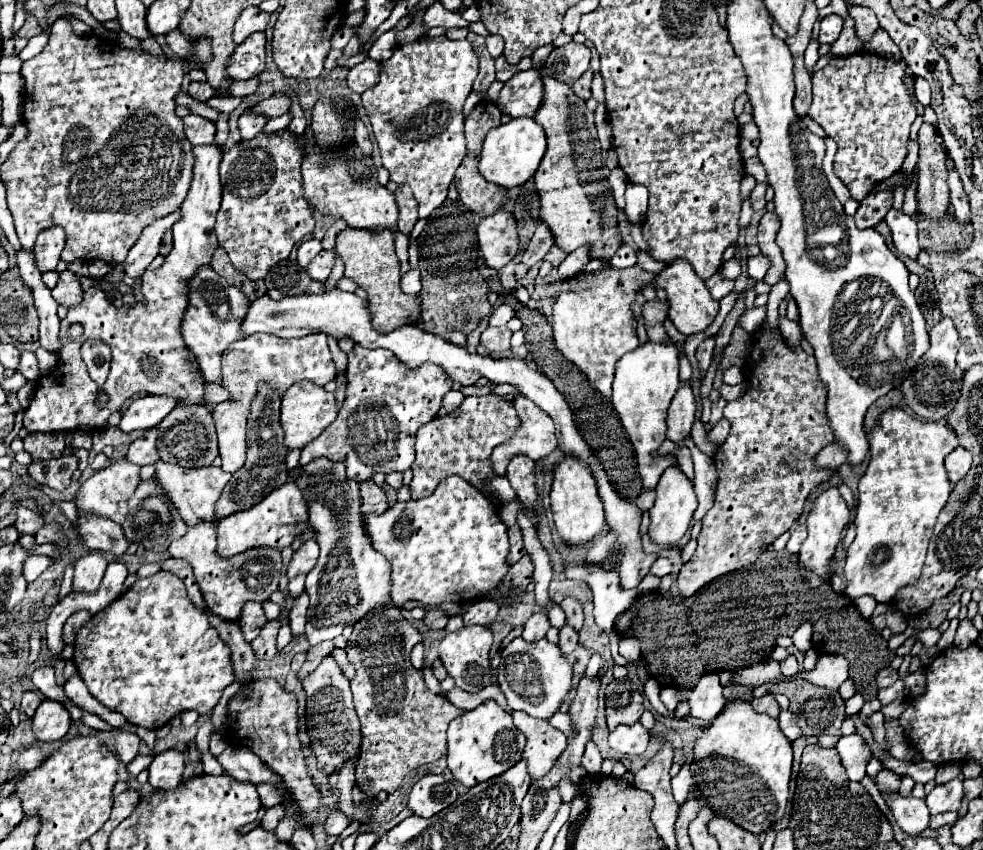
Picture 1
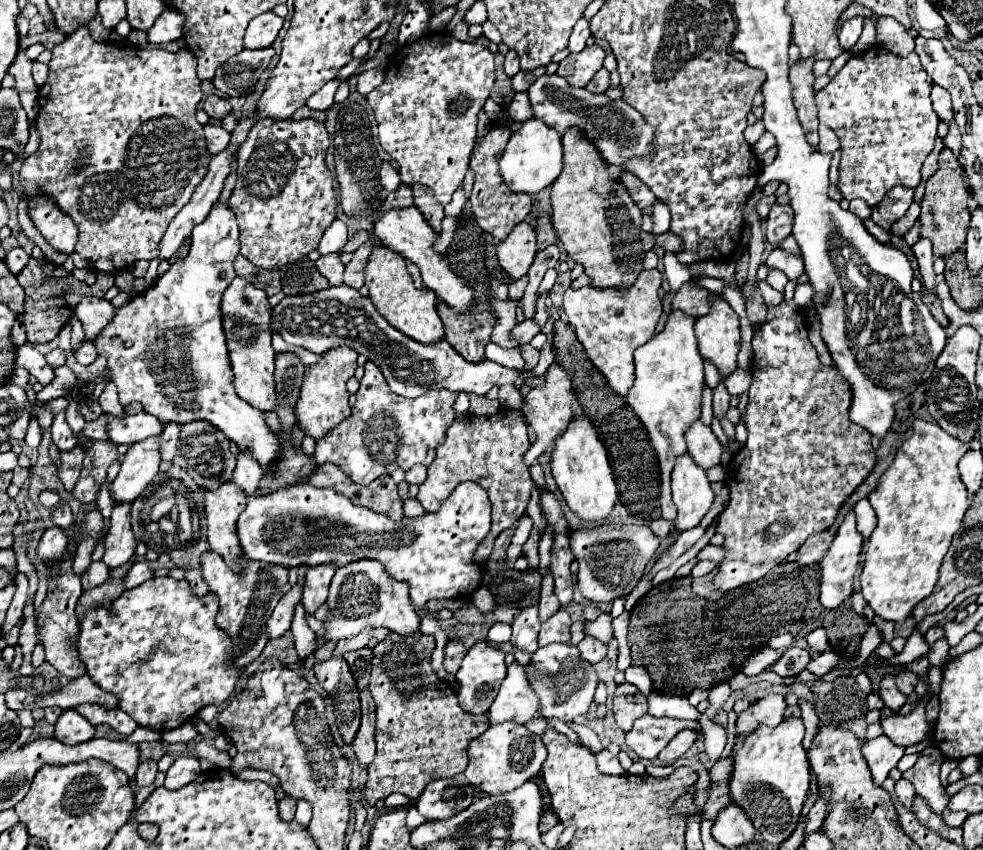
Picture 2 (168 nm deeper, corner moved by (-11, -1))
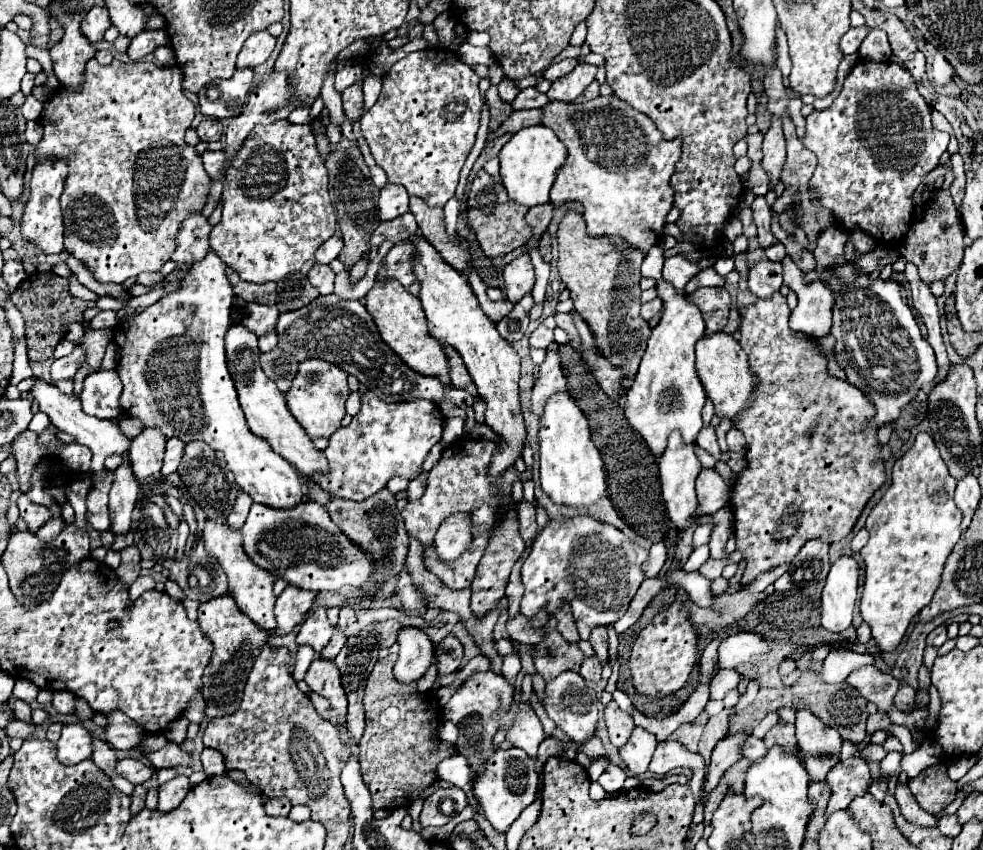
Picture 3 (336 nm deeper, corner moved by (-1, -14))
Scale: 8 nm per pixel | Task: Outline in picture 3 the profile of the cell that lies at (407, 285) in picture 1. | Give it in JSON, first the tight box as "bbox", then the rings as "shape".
{"bbox":[376,240,420,294],"shape":[[[412,240],[394,244],[390,248],[390,252],[384,256],[376,280],[378,282],[398,280],[410,294],[418,294],[420,286],[418,286],[418,280],[416,280],[414,268],[412,268],[414,258],[416,258],[416,246]]]}

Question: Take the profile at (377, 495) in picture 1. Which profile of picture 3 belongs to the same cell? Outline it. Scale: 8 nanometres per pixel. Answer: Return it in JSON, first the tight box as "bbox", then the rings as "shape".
{"bbox":[328,488,410,600],"shape":[[[388,488],[380,490],[378,494],[362,500],[362,502],[350,502],[350,500],[332,496],[332,502],[328,504],[328,514],[334,520],[338,520],[338,526],[346,534],[346,538],[350,538],[350,542],[362,546],[362,550],[366,550],[366,554],[370,554],[374,558],[374,566],[378,566],[378,574],[374,574],[374,578],[378,578],[378,582],[382,582],[382,590],[378,590],[378,594],[370,594],[370,590],[358,590],[356,600],[392,598],[394,596],[394,578],[398,578],[398,574],[404,570],[408,544],[410,544],[410,536],[404,528],[404,520],[396,508],[396,496]]]}

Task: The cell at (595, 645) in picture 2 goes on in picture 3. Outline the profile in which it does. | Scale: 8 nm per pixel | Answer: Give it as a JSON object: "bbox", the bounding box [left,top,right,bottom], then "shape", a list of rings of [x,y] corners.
{"bbox":[580,656,602,682],"shape":[[[592,656],[592,658],[584,658],[584,662],[582,662],[582,668],[580,668],[580,676],[582,676],[584,680],[598,682],[598,680],[600,680],[600,674],[602,674],[600,660],[598,660],[596,656]]]}

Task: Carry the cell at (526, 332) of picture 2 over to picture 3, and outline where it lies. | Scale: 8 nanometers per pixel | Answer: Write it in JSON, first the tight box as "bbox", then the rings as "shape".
{"bbox":[530,324,554,348],"shape":[[[540,324],[530,336],[532,348],[548,348],[552,342],[554,342],[554,332],[550,328],[546,328],[544,324]]]}

